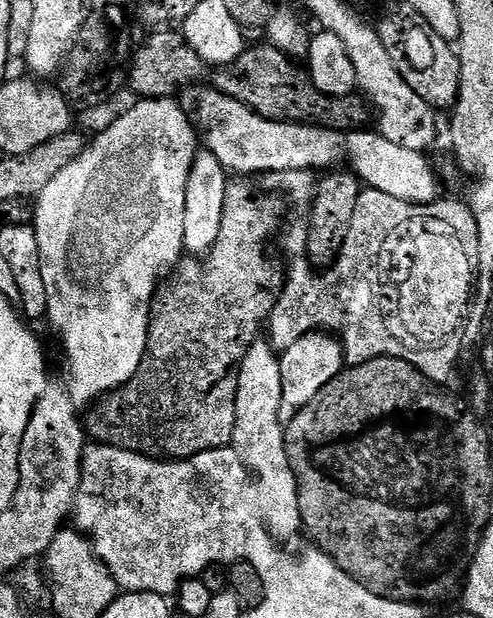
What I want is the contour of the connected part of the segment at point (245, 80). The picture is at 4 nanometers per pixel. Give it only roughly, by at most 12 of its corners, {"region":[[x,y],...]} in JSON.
{"region":[[251,44],[213,88],[273,121],[358,131],[372,109],[329,97],[276,46]]}

